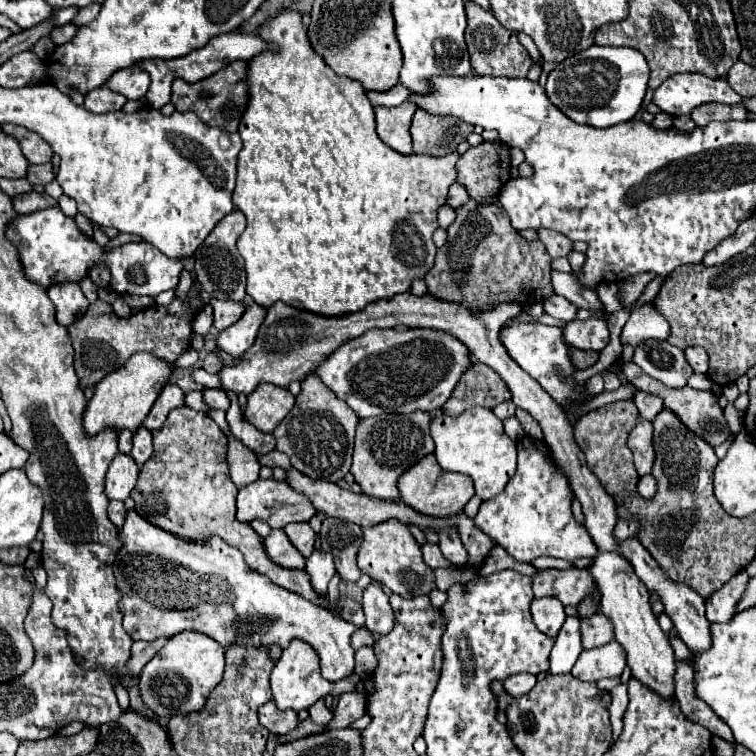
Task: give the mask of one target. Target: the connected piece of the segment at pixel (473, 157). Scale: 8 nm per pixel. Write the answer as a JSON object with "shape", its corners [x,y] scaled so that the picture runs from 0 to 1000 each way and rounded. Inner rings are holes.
{"shape":[[[638,187],[608,205],[603,242],[614,245],[632,269],[656,269],[664,245],[675,237],[675,197],[669,189]]]}

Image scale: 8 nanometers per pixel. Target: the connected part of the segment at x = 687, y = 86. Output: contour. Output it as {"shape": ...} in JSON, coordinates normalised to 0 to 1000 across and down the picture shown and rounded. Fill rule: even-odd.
{"shape":[[[926,97],[884,102],[868,120],[862,134],[884,152],[913,152],[931,136],[981,136],[981,128],[960,104],[939,104]]]}

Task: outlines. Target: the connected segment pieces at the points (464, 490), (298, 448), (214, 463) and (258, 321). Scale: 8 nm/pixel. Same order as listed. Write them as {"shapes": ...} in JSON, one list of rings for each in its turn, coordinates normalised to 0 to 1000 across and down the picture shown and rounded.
{"shapes":[[[[574,602],[561,604],[548,618],[542,618],[532,628],[532,636],[526,636],[526,647],[532,652],[532,663],[537,663],[545,673],[553,673],[553,679],[563,679],[571,684],[595,684],[611,679],[614,668],[630,655],[627,639],[619,628],[587,623]]],[[[407,496],[399,504],[399,517],[392,525],[389,541],[362,567],[365,594],[378,599],[386,610],[386,618],[397,626],[444,639],[463,623],[474,557],[474,549],[458,533],[442,525],[442,520],[421,499]]],[[[233,538],[225,544],[217,565],[204,570],[201,578],[204,602],[185,620],[183,639],[172,655],[180,663],[180,679],[193,684],[201,694],[230,705],[243,716],[275,716],[280,708],[288,708],[302,721],[323,731],[331,753],[357,763],[360,771],[439,808],[434,787],[426,790],[415,782],[407,758],[365,747],[352,734],[349,713],[331,697],[331,692],[317,692],[312,687],[312,644],[304,636],[299,612],[302,581],[272,546],[257,544],[251,538]]],[[[339,401],[328,403],[323,419],[315,422],[312,430],[304,430],[302,435],[286,443],[286,459],[310,475],[317,475],[325,467],[325,462],[336,454],[339,440],[349,425],[349,411],[352,409],[347,409]]]]}

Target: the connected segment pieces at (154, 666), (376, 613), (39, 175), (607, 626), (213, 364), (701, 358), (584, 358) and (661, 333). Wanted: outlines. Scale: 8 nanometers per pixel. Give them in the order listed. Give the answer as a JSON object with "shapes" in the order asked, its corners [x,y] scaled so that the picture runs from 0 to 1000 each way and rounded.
{"shapes":[[[[241,835],[222,845],[201,874],[185,890],[188,927],[212,948],[225,951],[235,943],[254,943],[267,938],[278,911],[288,906],[296,890],[296,853],[262,835]]],[[[492,769],[479,790],[479,803],[484,813],[484,832],[500,840],[511,840],[521,829],[521,808],[513,798],[513,787],[505,782],[503,771]]],[[[58,216],[58,218],[40,218],[37,224],[37,239],[40,242],[53,242],[53,245],[63,245],[66,239],[71,239],[71,229],[69,229],[69,216]]],[[[786,811],[783,816],[770,819],[767,835],[770,835],[772,858],[786,858],[786,856],[794,856],[794,853],[812,848],[812,827],[796,811]]],[[[280,464],[280,467],[275,467],[275,470],[272,470],[267,488],[270,488],[270,491],[275,491],[275,493],[288,493],[288,491],[294,488],[294,478],[291,478],[291,472],[286,470],[286,464]]],[[[910,459],[905,467],[907,467],[907,478],[913,480],[918,493],[937,491],[937,467],[929,459]]],[[[754,462],[757,467],[757,478],[762,483],[762,488],[778,488],[791,478],[791,464],[765,464],[765,462]]],[[[862,401],[839,409],[825,438],[823,438],[823,454],[831,454],[836,459],[844,459],[854,448],[870,448],[881,451],[884,448],[884,425],[865,409]]]]}

